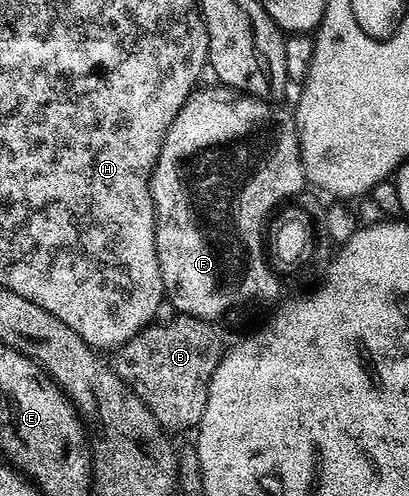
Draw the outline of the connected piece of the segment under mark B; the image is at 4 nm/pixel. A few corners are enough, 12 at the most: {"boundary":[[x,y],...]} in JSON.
{"boundary":[[178,314],[113,353],[167,433],[197,429],[224,355]]}

